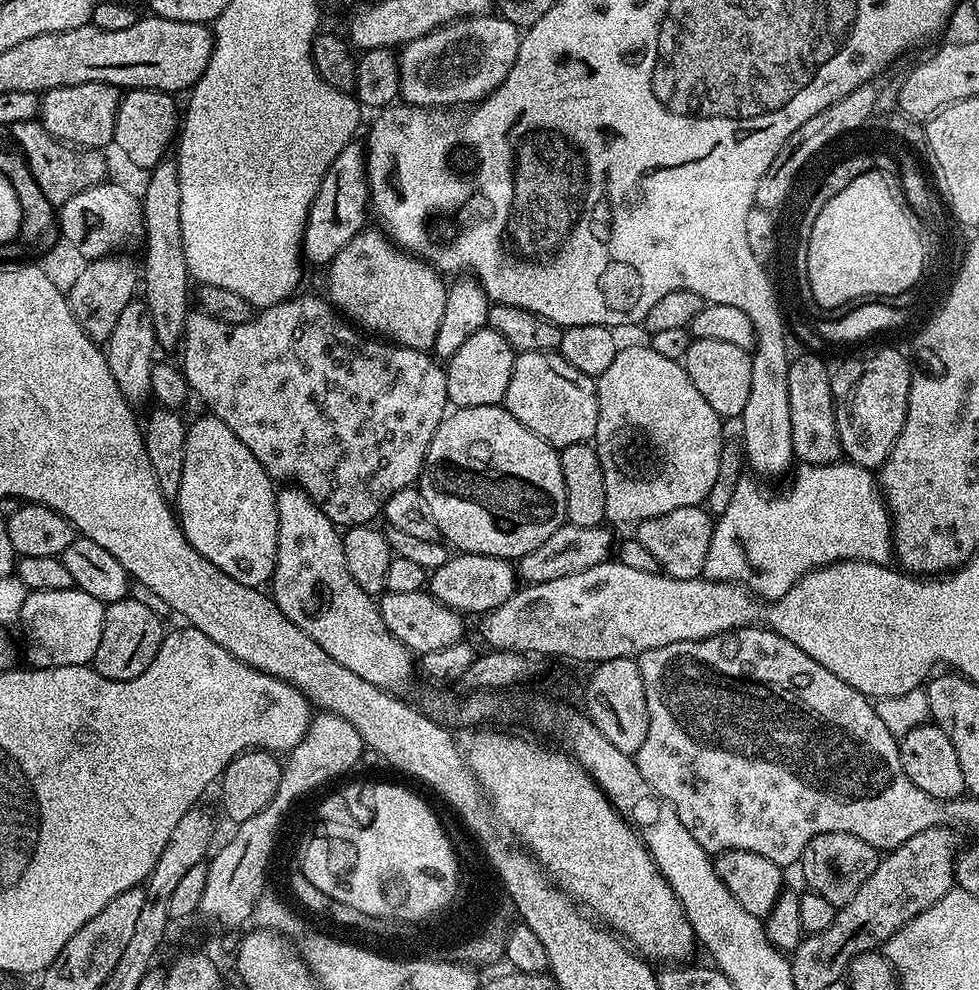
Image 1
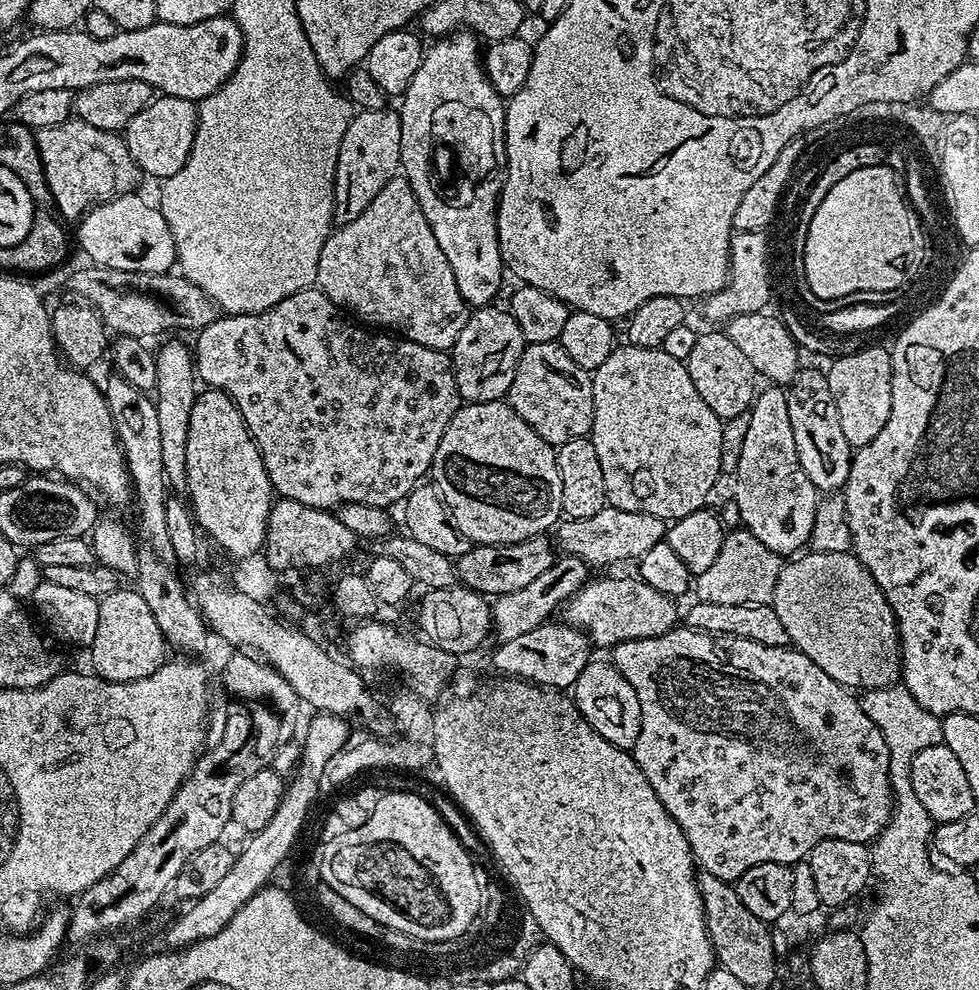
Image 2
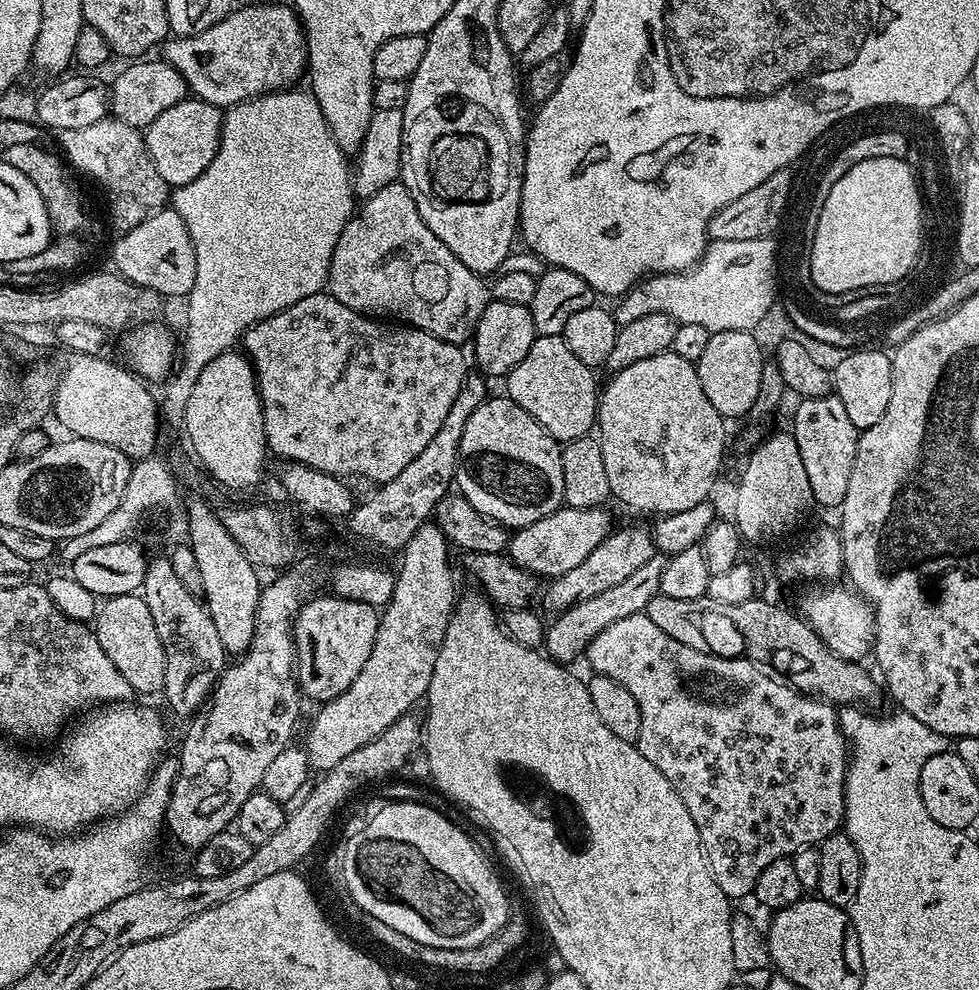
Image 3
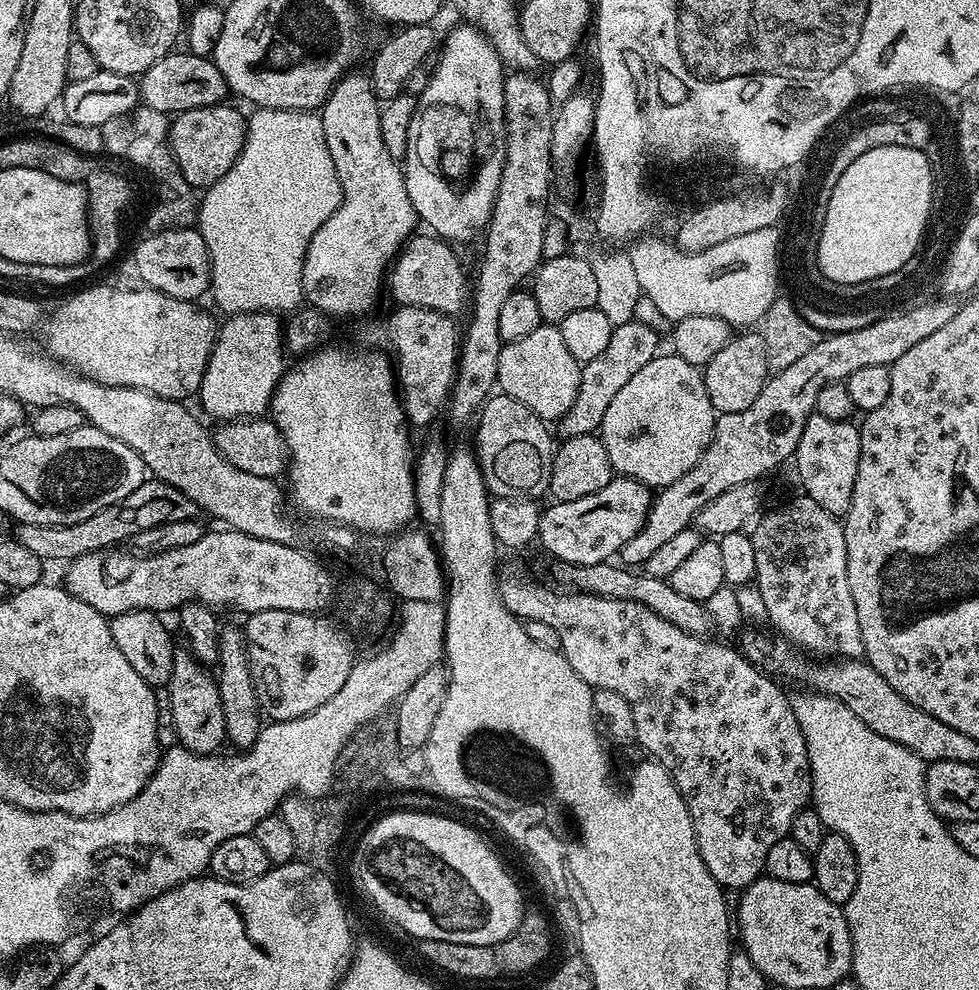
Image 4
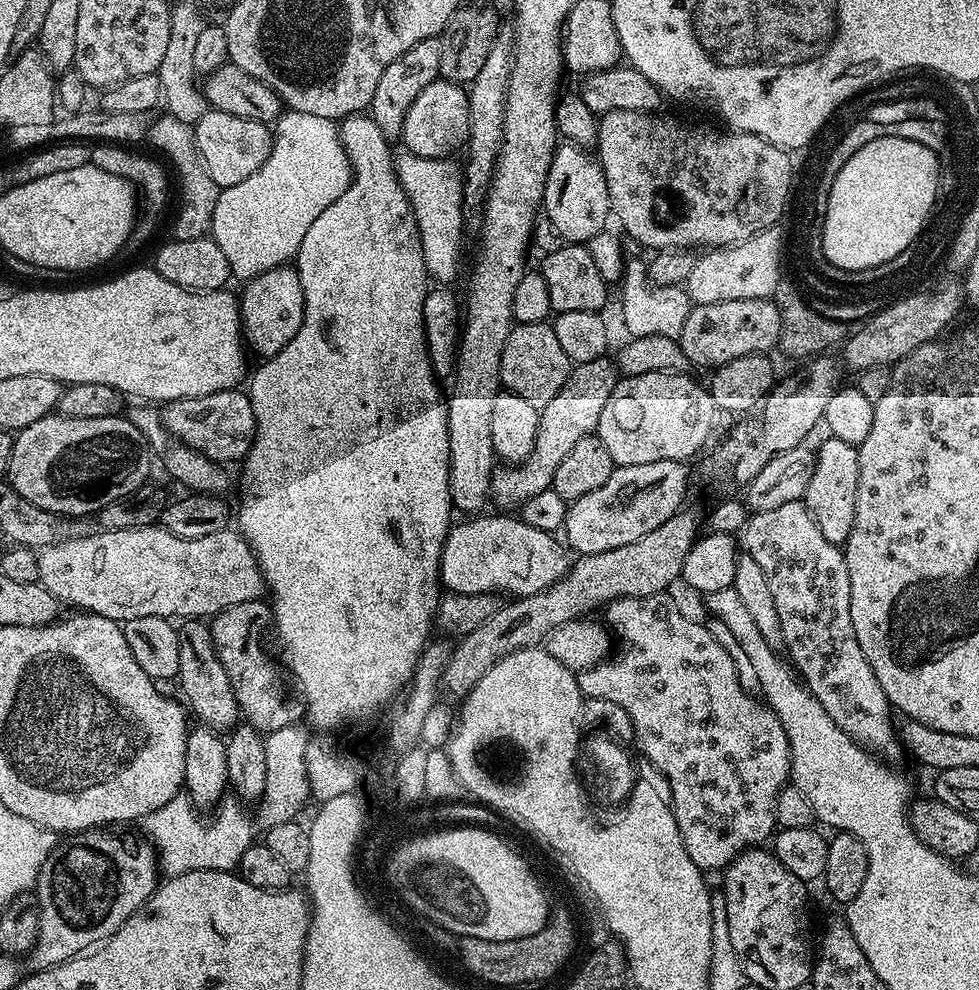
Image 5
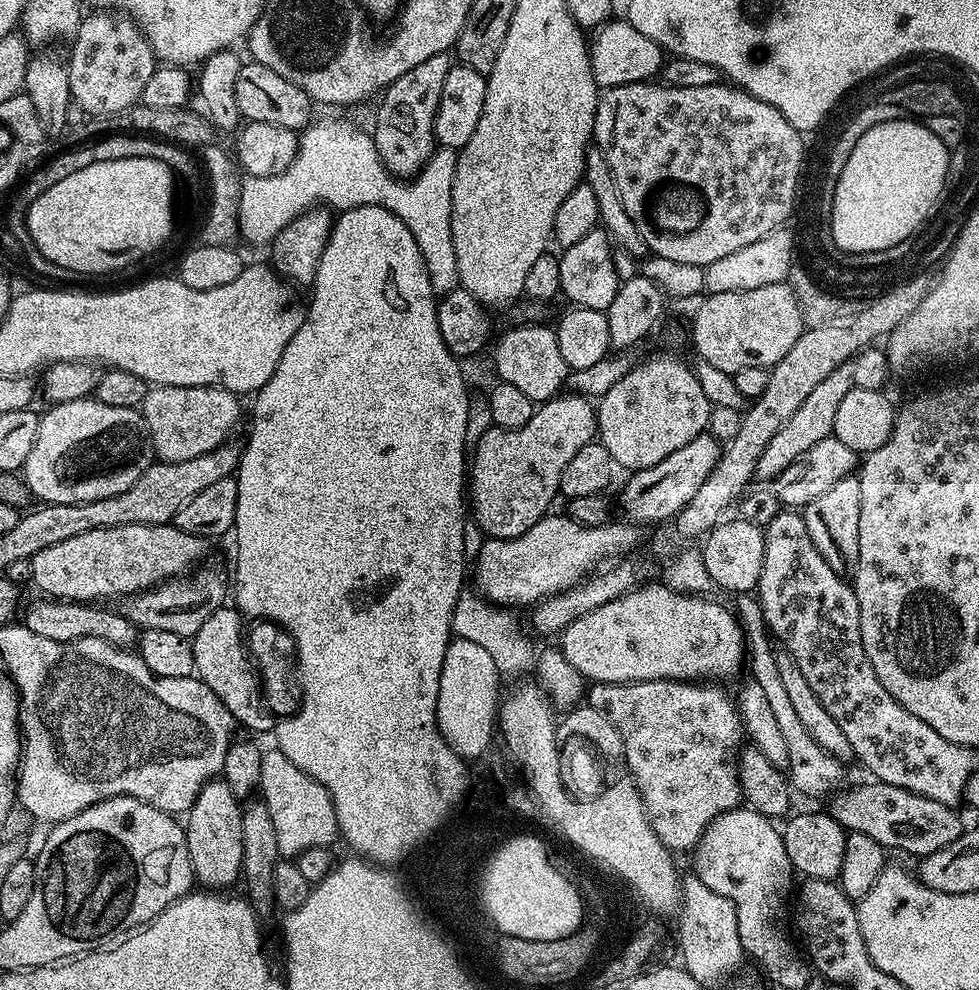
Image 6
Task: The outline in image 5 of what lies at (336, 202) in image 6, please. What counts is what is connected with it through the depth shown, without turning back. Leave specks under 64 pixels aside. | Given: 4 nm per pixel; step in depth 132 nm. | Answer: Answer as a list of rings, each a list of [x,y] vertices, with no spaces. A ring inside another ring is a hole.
[[[291,110],[285,111],[280,119],[275,121],[272,149],[266,158],[266,162],[257,172],[250,174],[250,178],[246,178],[246,182],[238,182],[238,186],[230,186],[223,189],[218,202],[214,206],[214,218],[212,219],[210,236],[211,239],[216,241],[218,246],[222,246],[222,254],[226,254],[229,273],[233,277],[241,276],[241,281],[247,282],[266,270],[274,270],[275,268],[287,265],[295,257],[297,250],[300,248],[302,238],[306,234],[306,230],[310,230],[314,218],[318,218],[318,214],[322,214],[322,210],[326,210],[326,206],[338,202],[338,198],[342,198],[342,194],[347,190],[350,181],[352,181],[352,167],[346,158],[346,150],[340,141],[340,129],[337,121],[318,118],[314,114],[302,114],[301,112],[293,112]],[[404,150],[395,157],[396,176],[400,180],[402,190],[406,190],[406,198],[412,207],[412,213],[418,226],[418,234],[422,242],[422,258],[429,277],[441,285],[448,286],[460,272],[460,247],[464,244],[464,173],[461,165],[455,164],[452,158],[422,158],[418,154]]]

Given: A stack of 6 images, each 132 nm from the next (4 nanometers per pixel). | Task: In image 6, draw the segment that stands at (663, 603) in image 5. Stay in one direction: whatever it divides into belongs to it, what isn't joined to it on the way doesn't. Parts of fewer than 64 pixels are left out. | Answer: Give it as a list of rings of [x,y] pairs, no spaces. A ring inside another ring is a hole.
[[[647,680],[633,684],[593,683],[586,692],[587,707],[602,710],[614,722],[618,734],[622,734],[623,763],[632,771],[630,778],[640,792],[650,826],[676,854],[691,853],[714,818],[742,804],[738,757],[746,735],[733,697],[720,688],[723,687],[712,682]]]

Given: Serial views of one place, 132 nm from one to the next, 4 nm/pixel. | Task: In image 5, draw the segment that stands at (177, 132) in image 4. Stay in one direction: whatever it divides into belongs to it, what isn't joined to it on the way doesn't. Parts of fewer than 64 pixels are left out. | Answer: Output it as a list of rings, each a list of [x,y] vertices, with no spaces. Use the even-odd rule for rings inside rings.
[[[208,110],[194,125],[198,154],[204,163],[204,169],[214,178],[219,188],[226,189],[246,182],[250,174],[263,166],[272,149],[273,129],[254,118],[238,118],[238,114],[226,114]]]

